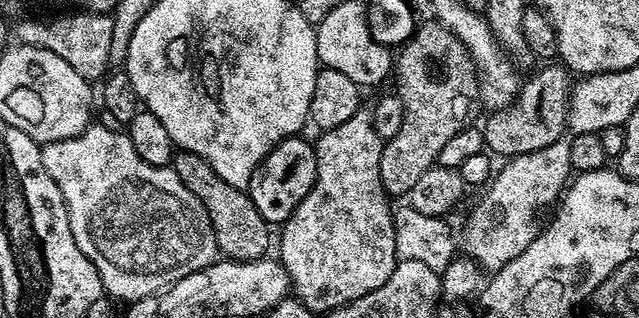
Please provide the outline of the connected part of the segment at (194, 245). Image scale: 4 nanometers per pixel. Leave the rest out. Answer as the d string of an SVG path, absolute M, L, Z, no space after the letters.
M89 126L74 138L43 145L40 157L46 174L50 174L58 190L62 190L74 242L96 268L103 291L117 301L132 302L200 272L217 259L218 249L212 223L202 202L181 182L180 175L171 167L159 168L142 162L130 138L123 131L112 128Z

